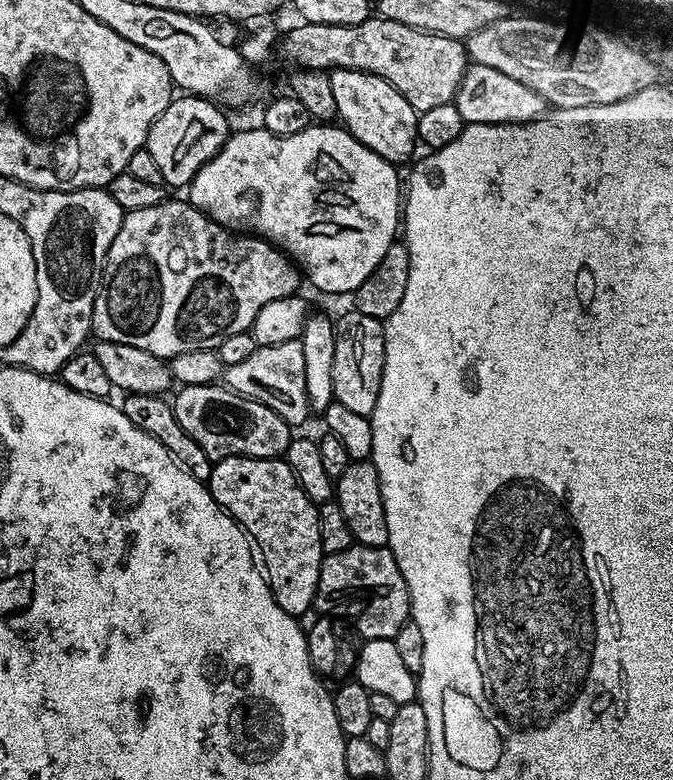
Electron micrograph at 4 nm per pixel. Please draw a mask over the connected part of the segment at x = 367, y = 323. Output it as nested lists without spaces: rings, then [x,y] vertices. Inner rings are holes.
[[[349,310],[341,320],[335,321],[336,345],[334,346],[334,399],[350,410],[371,417],[378,402],[384,365],[384,325],[381,321]]]

